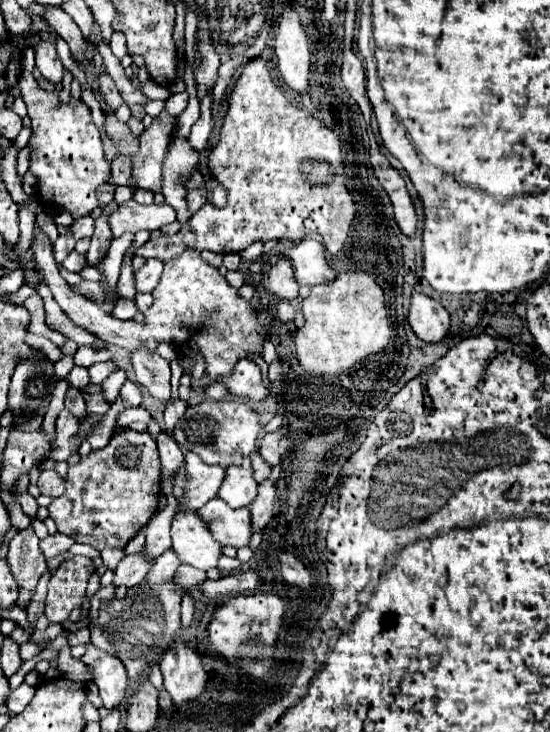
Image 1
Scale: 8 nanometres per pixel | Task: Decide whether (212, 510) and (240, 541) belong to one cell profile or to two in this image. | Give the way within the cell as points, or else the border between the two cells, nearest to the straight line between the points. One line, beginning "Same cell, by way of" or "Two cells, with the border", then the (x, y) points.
Same cell, by way of (230, 522)

